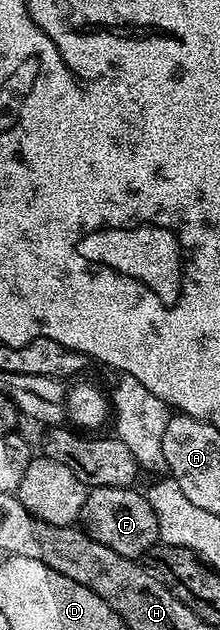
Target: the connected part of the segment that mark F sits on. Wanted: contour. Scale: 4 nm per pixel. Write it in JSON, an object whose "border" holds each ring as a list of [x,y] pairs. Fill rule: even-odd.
{"border":[[[94,487],[89,490],[79,517],[83,530],[94,541],[102,541],[114,553],[139,560],[156,546],[159,538],[158,517],[150,505],[147,494],[136,492],[132,487]]]}

